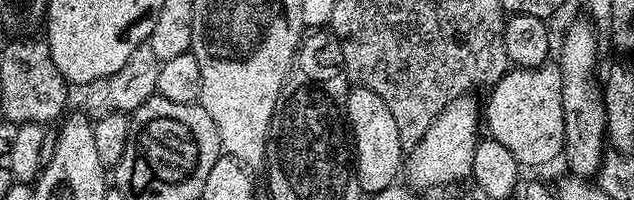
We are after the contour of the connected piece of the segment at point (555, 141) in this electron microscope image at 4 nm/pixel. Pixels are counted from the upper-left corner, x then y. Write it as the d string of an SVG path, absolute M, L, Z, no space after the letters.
M546 63L538 69L510 68L496 85L488 90L489 102L483 105L483 125L492 140L503 143L517 164L549 165L562 156L565 148L565 120L563 119L563 87L561 70Z

